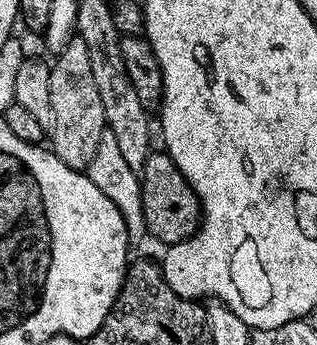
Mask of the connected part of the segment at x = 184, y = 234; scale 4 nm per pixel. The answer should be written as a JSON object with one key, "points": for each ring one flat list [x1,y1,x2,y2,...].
{"points":[[155,150,148,156,139,185,147,231,152,237,155,235,163,246,185,242,197,231,201,219,199,199,166,151]]}

